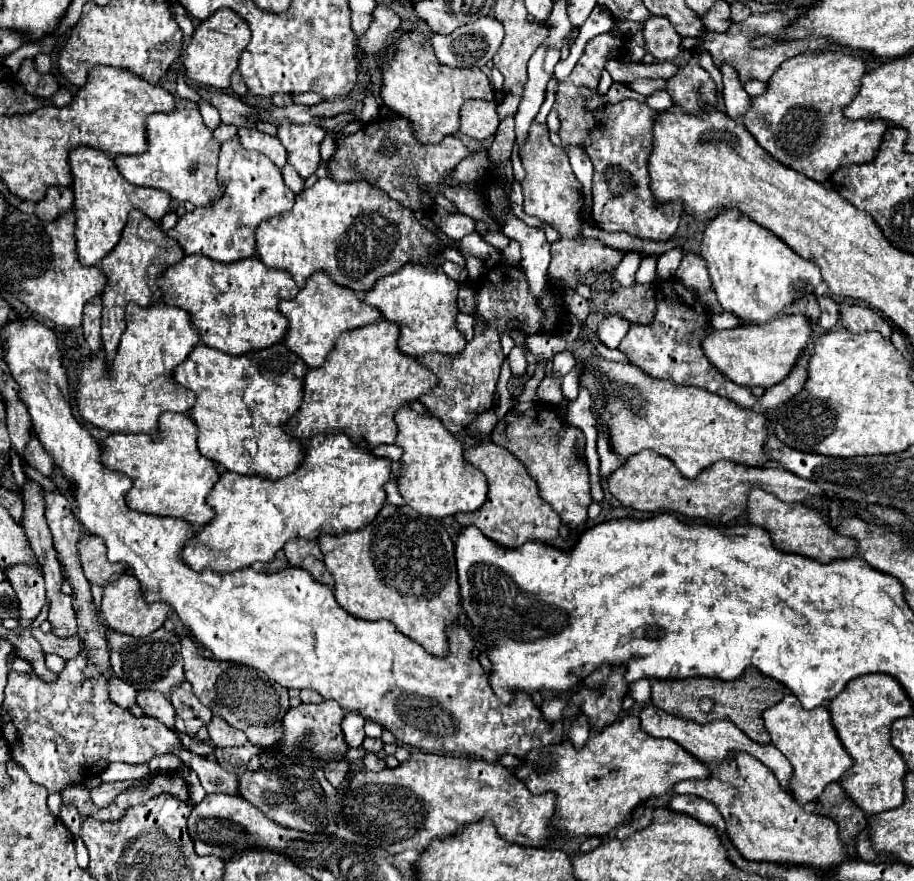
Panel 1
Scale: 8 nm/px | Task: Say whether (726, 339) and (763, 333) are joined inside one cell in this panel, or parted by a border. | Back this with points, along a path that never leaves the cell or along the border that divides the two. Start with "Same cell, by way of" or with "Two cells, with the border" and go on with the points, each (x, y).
Same cell, by way of (745, 342)

